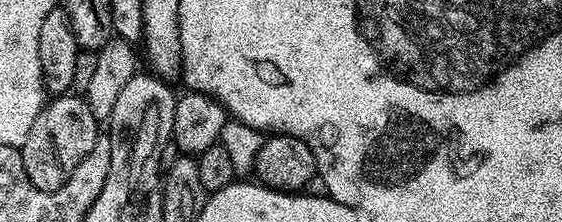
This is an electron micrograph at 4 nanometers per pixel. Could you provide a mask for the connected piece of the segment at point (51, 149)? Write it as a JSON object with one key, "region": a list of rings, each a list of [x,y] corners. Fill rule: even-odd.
{"region":[[[69,92],[53,97],[38,112],[38,120],[30,127],[24,145],[19,147],[22,164],[30,184],[42,192],[54,192],[70,180],[74,168],[90,156],[94,144],[101,138],[101,123],[83,97]],[[76,97],[76,98],[75,98]]]}

